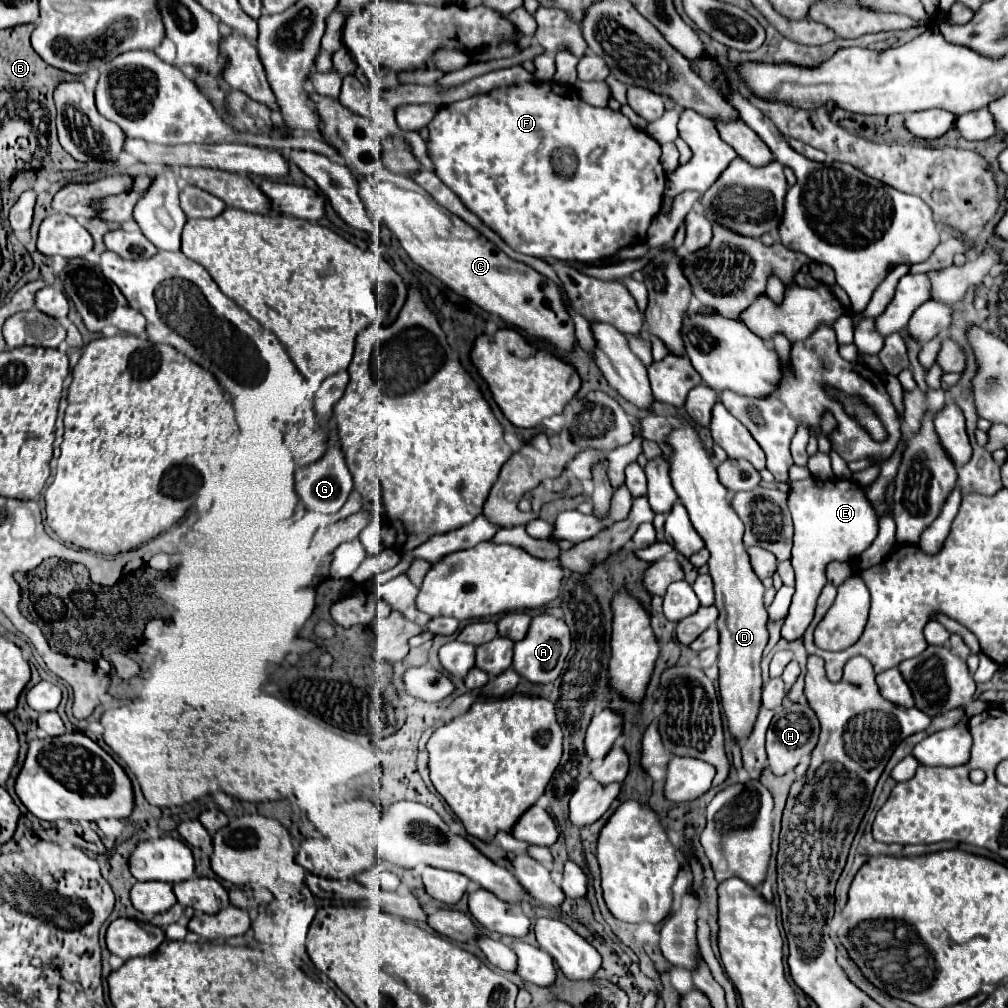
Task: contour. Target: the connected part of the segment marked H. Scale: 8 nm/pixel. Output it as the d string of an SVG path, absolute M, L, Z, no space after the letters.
M802 696L798 702L786 706L778 714L774 714L774 718L770 722L770 728L766 734L766 750L768 750L768 762L770 762L772 774L782 776L788 770L796 768L800 758L814 750L816 742L818 742L818 718L816 718L814 710L808 706L806 698Z

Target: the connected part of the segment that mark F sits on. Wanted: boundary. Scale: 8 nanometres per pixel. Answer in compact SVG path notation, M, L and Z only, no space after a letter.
M520 82L514 86L506 86L506 88L494 88L486 94L476 94L470 96L466 100L454 102L450 106L442 106L436 116L432 118L432 122L428 124L430 130L430 140L428 140L428 152L434 160L436 166L436 174L438 178L450 188L454 190L460 200L486 224L490 226L494 232L498 232L502 236L502 240L514 248L516 252L528 254L528 256L536 256L536 258L556 258L562 262L594 262L594 260L602 260L608 256L614 256L618 250L636 244L636 242L644 242L646 238L646 230L652 222L652 218L660 212L662 206L662 194L664 194L664 186L666 186L666 172L660 164L660 144L650 138L646 132L636 130L630 120L622 114L622 112L614 112L610 108L594 108L590 104L586 104L574 86L570 84L558 84L558 82Z

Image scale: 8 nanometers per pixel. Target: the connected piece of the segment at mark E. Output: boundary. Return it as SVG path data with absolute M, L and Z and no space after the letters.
M798 480L790 484L788 508L794 525L792 566L796 570L796 592L788 618L782 624L784 640L798 640L814 618L816 600L826 584L826 566L832 560L856 560L878 534L878 516L864 496L864 488L852 480Z

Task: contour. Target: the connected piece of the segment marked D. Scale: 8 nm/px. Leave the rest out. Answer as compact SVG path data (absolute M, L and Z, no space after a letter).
M674 416L672 434L666 436L664 442L668 442L672 448L672 456L666 458L666 462L670 464L672 486L678 492L682 504L690 514L690 520L696 532L702 536L710 552L708 568L710 568L710 576L714 580L714 592L716 592L714 606L720 610L720 616L716 620L716 626L720 632L720 652L718 652L720 704L726 714L728 730L732 738L736 742L742 742L752 734L756 716L762 706L760 660L770 638L766 630L768 612L762 600L766 588L762 586L758 576L754 576L746 546L742 544L744 524L732 510L728 500L728 490L720 484L716 474L716 464L710 460L708 450L698 438L698 432L692 426L692 422L688 422L684 416Z

